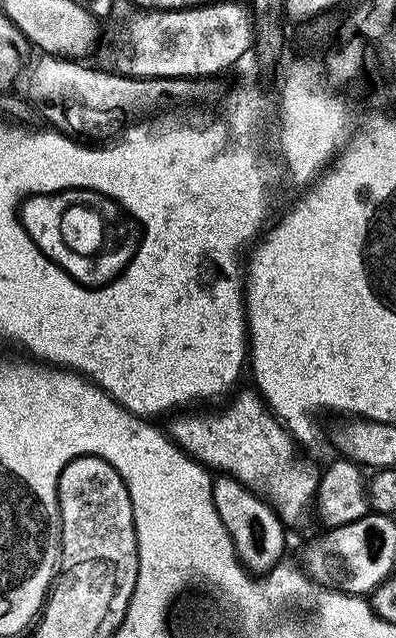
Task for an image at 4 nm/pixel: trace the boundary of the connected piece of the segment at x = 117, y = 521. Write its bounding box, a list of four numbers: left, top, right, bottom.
[57,455,135,616]

